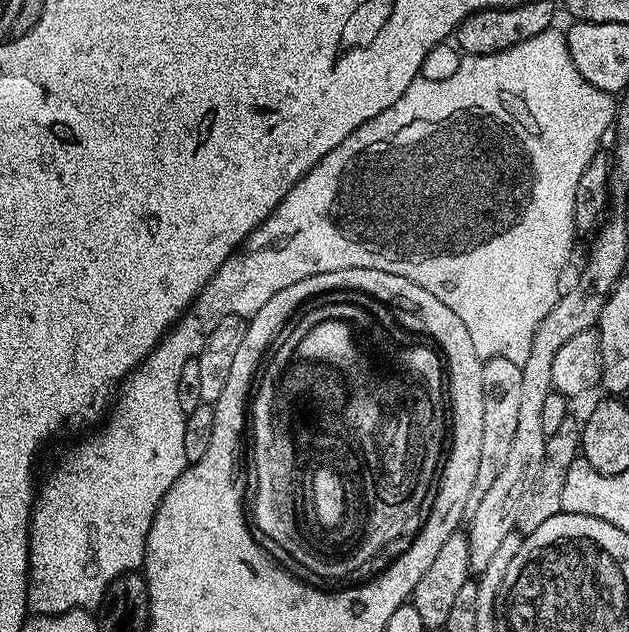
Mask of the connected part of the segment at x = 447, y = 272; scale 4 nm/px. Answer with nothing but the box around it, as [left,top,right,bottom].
[26,29,604,615]

